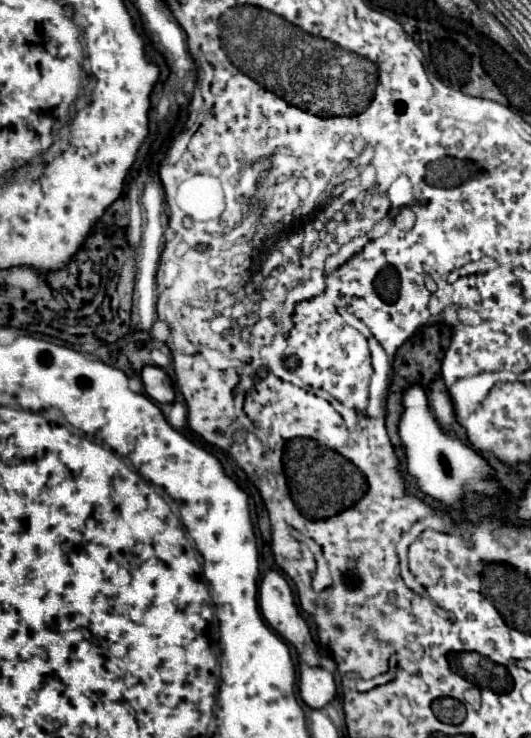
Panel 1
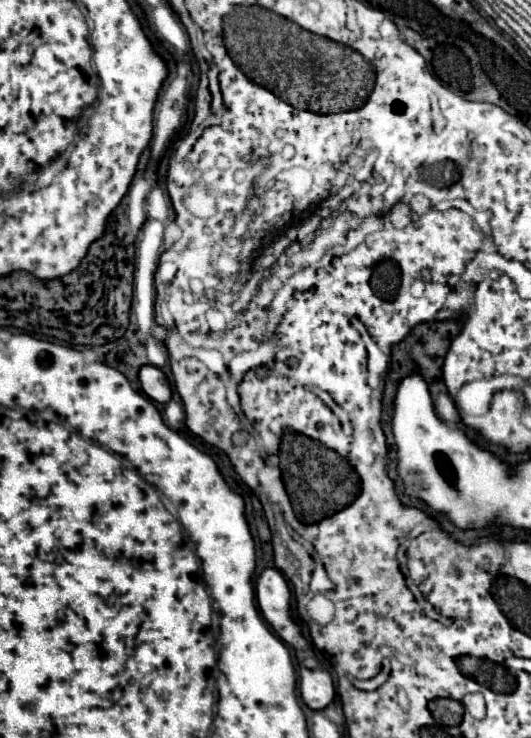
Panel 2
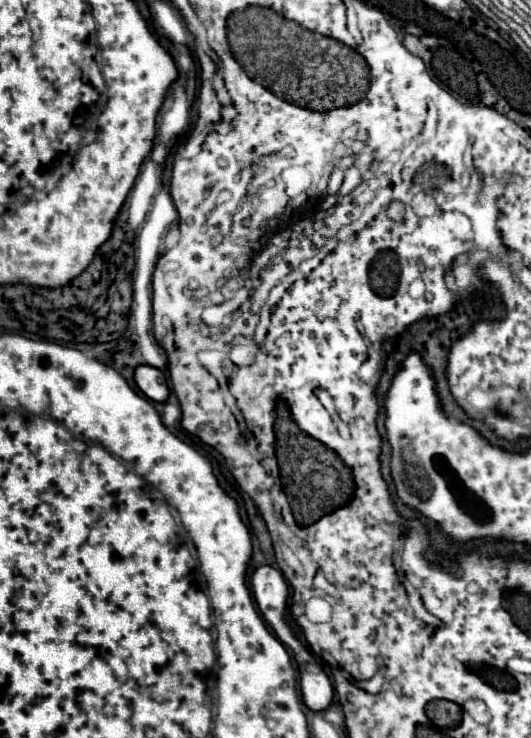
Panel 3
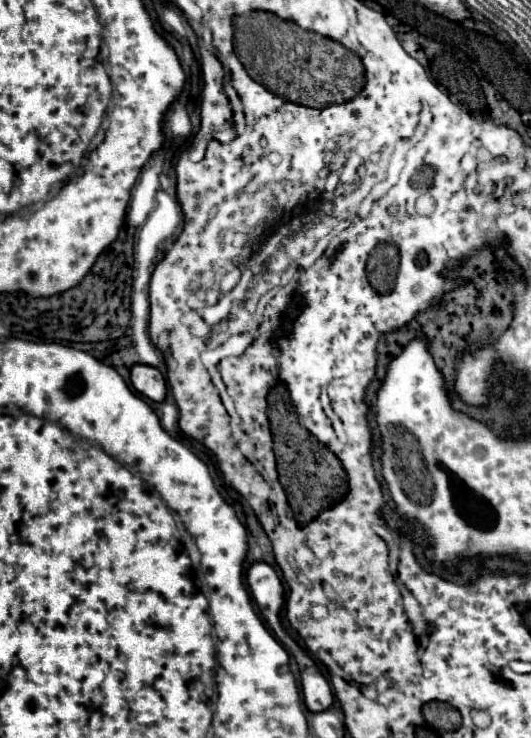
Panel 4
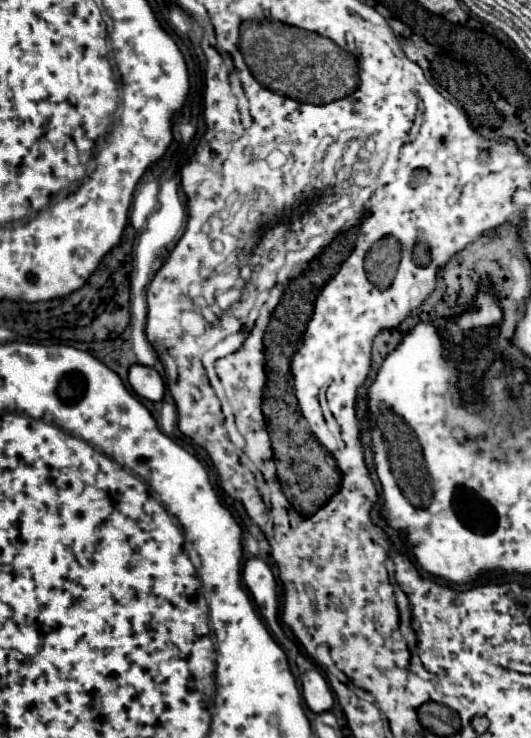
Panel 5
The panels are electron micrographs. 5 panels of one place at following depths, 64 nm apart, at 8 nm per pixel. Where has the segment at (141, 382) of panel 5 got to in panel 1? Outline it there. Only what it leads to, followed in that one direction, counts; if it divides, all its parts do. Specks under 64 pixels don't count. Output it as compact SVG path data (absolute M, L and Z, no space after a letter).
M144 366L142 370L142 382L144 382L144 390L146 394L164 404L164 402L172 402L174 400L174 386L170 376L158 368L158 366Z

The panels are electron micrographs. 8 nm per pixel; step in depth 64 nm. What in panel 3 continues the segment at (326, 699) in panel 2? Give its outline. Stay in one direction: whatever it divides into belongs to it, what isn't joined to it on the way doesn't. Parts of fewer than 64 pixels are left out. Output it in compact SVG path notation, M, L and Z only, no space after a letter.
M319 668L318 674L312 674L305 670L301 671L300 676L300 690L302 690L302 700L304 704L314 710L314 712L320 712L320 710L326 710L330 706L330 702L333 701L335 691L333 684Z

